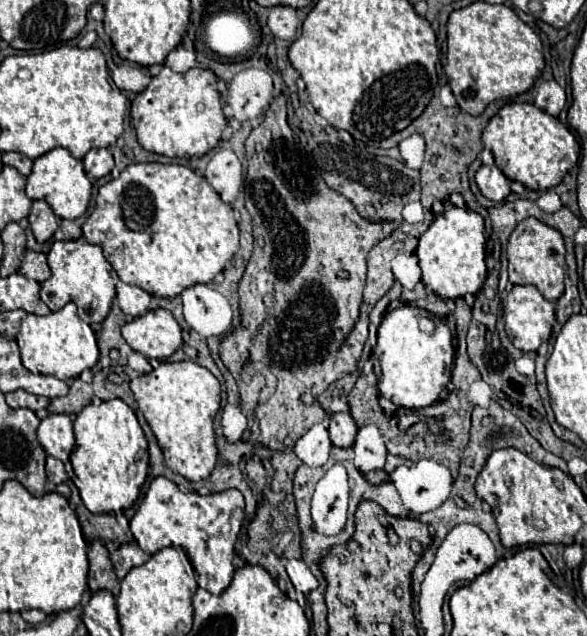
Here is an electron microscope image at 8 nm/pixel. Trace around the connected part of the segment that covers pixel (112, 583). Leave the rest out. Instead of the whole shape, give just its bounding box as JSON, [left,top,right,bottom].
[87,540,119,596]

